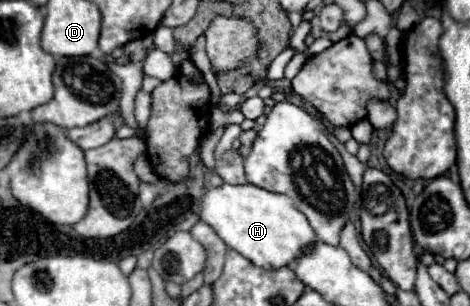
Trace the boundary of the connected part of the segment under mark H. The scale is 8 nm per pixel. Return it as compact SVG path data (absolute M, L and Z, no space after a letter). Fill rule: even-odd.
M224 184L220 188L210 188L202 198L200 220L210 224L232 250L266 270L290 266L308 246L318 240L316 232L308 224L306 216L294 206L292 198L286 194L268 192L254 184Z

